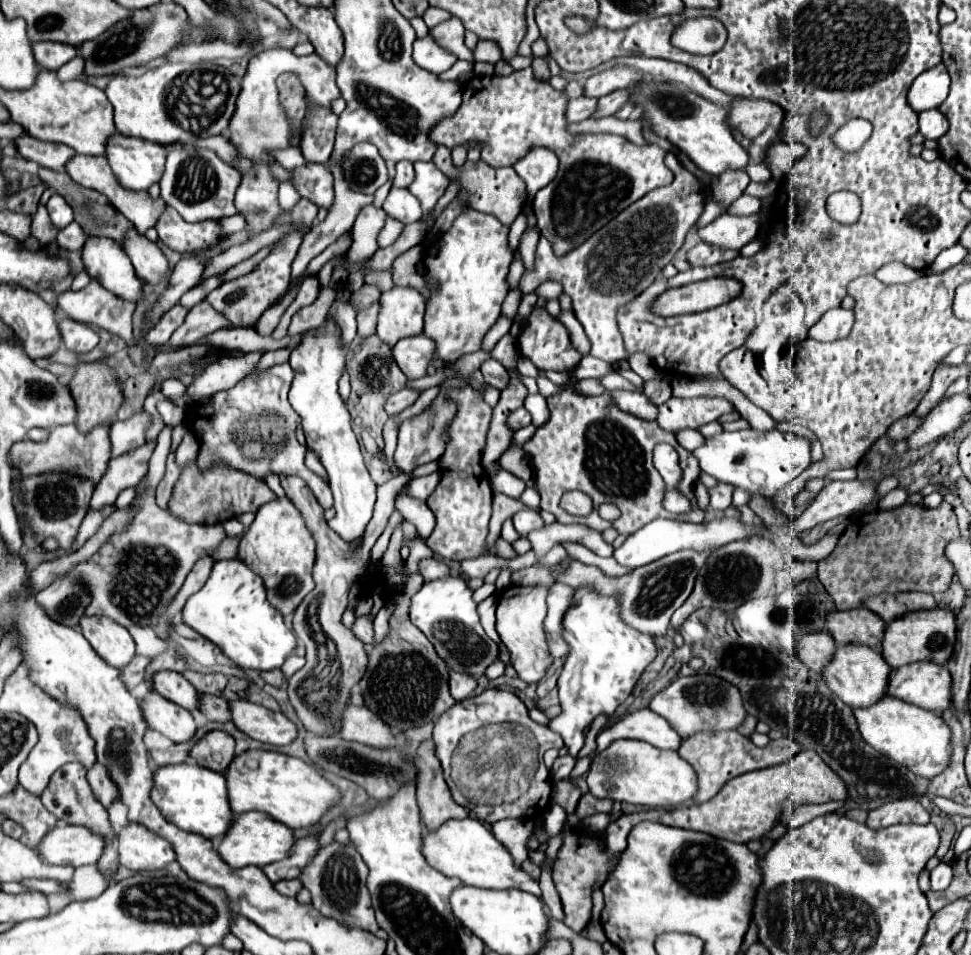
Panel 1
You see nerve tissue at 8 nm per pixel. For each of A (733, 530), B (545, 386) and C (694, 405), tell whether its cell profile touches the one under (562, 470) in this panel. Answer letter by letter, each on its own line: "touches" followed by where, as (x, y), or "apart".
A: touches (666, 518)
B: touches (557, 393)
C: touches (663, 428)

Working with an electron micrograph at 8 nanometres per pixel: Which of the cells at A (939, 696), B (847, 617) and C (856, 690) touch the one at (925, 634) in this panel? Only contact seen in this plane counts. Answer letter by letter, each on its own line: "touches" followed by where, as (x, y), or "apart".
A: touches (919, 661)
B: touches (882, 637)
C: touches (885, 661)

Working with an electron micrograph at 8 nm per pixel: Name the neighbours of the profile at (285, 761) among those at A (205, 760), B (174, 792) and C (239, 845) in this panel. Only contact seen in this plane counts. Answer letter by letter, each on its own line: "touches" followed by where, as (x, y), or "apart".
A: touches (230, 763)
B: touches (228, 796)
C: touches (268, 815)

